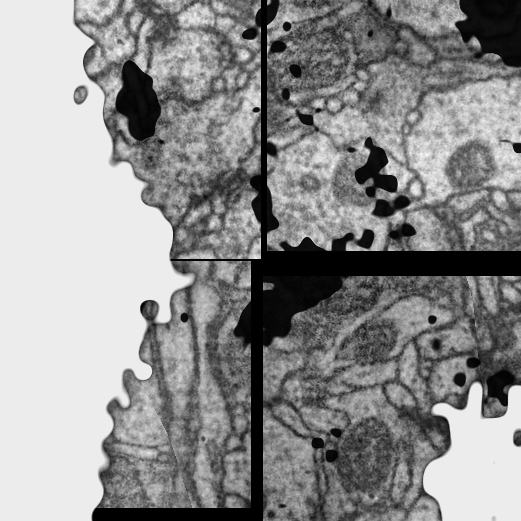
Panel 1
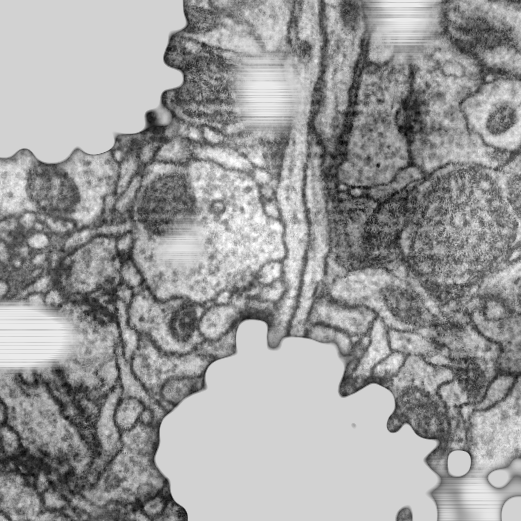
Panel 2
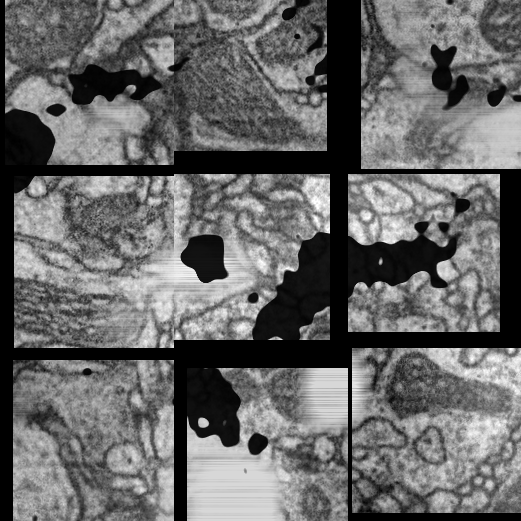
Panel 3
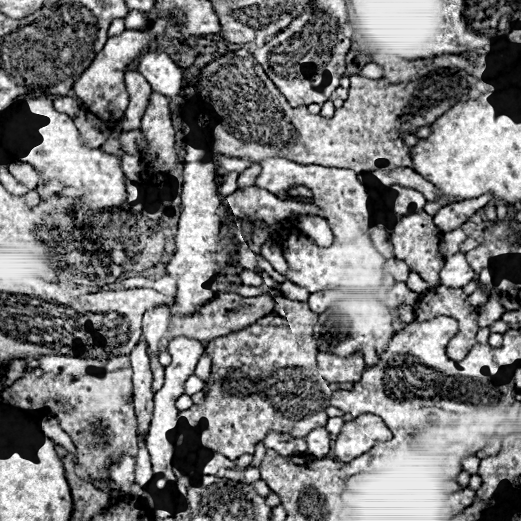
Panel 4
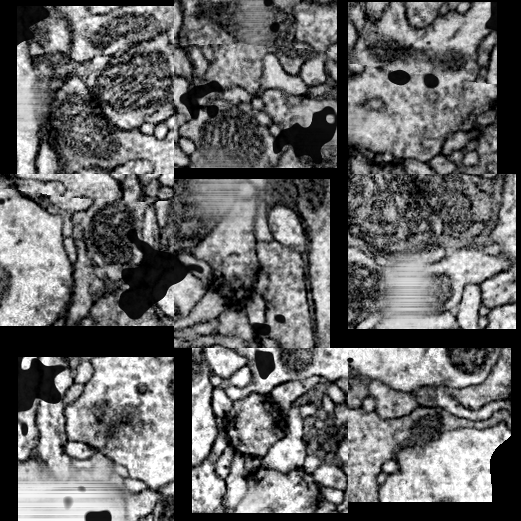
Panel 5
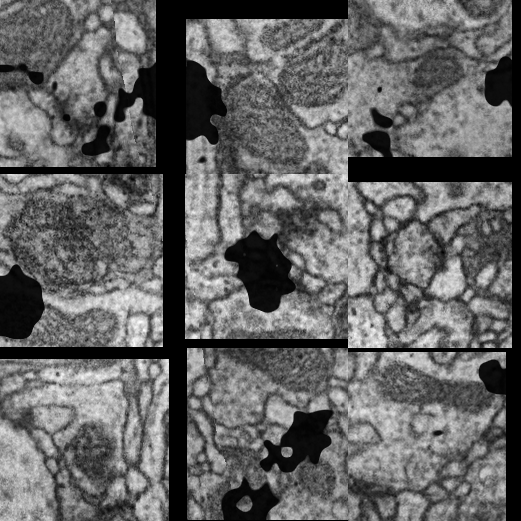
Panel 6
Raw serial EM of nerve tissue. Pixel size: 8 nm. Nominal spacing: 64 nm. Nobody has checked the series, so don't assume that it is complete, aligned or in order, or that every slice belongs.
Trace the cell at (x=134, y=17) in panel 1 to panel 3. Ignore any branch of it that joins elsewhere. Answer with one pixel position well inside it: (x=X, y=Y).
(x=393, y=294)

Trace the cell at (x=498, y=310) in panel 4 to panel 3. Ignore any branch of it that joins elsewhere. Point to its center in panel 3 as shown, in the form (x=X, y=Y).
(x=485, y=302)

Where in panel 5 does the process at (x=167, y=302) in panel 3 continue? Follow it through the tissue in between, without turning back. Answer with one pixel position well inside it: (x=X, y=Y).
(x=468, y=313)

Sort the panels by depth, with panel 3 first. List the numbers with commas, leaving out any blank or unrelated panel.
3, 4, 6, 5, 1, 2

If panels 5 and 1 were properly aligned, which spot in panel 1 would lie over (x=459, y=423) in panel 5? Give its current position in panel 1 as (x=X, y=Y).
(x=487, y=73)

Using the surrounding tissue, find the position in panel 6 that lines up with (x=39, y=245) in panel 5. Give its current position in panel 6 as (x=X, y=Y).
(x=21, y=464)

